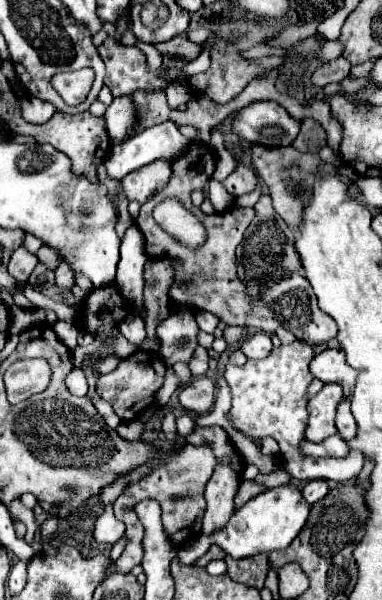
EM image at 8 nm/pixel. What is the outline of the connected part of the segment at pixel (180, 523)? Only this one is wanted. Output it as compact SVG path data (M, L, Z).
M185 444L177 456L169 458L165 464L161 464L155 472L151 472L149 476L145 476L143 480L131 484L117 500L115 500L115 516L125 522L127 530L125 530L125 536L129 538L129 544L125 548L125 552L121 554L121 558L113 565L111 572L121 572L121 574L127 574L133 566L141 564L141 558L143 558L143 546L141 546L141 538L143 538L143 526L133 510L133 506L143 500L143 498L155 498L159 504L161 504L161 520L163 520L163 528L167 532L167 536L173 538L173 542L189 542L191 538L199 536L199 530L201 530L201 518L203 518L203 512L205 512L205 498L203 498L203 492L205 492L205 484L209 482L213 470L217 464L231 464L231 458L223 458L219 460L215 454L213 454L213 446L211 444L201 444L201 446L191 446L191 444Z

